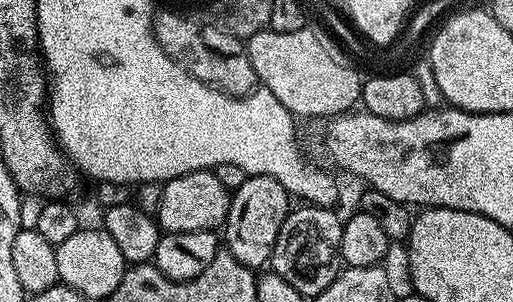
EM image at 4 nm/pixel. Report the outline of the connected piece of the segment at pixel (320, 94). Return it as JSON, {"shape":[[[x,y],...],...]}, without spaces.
{"shape":[[[320,26],[289,33],[265,30],[246,42],[250,66],[254,66],[257,81],[296,118],[343,116],[345,112],[353,111],[362,100],[362,76],[356,73],[347,54],[323,30]]]}

